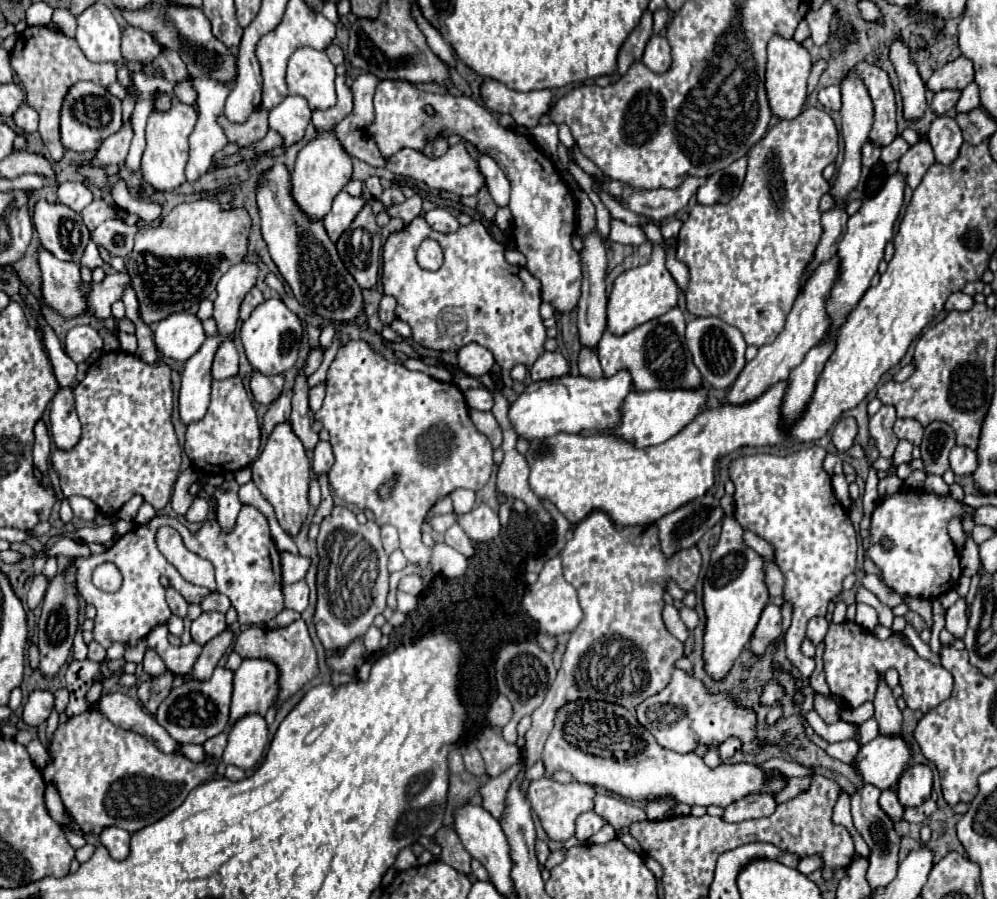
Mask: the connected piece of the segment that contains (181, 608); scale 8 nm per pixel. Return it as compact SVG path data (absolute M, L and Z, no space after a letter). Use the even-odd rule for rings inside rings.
M160 579L160 583L166 587L166 601L168 601L172 613L178 615L178 617L186 617L188 603L184 601L184 597L170 585L170 579Z

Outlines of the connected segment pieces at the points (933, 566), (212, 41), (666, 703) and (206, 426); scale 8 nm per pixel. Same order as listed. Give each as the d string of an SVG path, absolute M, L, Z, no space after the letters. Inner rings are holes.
M900 491L888 499L880 499L872 513L872 539L866 555L876 563L876 567L880 567L884 583L896 593L938 599L954 589L962 575L960 555L948 535L948 523L954 517L962 521L966 515L974 517L974 507L956 501L950 493L936 495L926 491Z
M146 5L140 11L124 11L122 17L148 33L152 33L166 49L174 49L180 53L188 67L188 75L192 79L198 77L210 77L218 83L232 83L238 75L236 59L232 59L232 51L228 45L220 43L212 35L212 25L208 23L208 17L202 13L202 9L196 7L174 7L174 5Z
M680 669L674 671L670 687L638 705L636 717L662 747L676 753L690 753L698 745L720 745L728 737L742 741L742 753L756 753L768 745L756 733L756 711L736 703L730 693L710 693L700 679Z
M238 375L228 377L226 381L212 383L212 399L210 407L202 421L196 421L186 431L184 451L192 459L192 465L210 475L224 475L230 471L238 471L248 467L260 447L260 427L256 419L256 411L246 397L246 389Z

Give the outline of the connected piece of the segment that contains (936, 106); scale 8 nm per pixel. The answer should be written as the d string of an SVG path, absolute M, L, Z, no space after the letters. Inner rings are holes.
M958 89L940 91L932 99L932 109L934 109L936 115L944 115L944 113L948 113L948 111L952 111L956 107L958 99L960 99L960 91Z

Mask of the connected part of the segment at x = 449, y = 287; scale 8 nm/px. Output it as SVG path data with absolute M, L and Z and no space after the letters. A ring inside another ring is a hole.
M416 217L400 231L390 233L382 247L382 259L384 293L396 299L396 317L412 327L412 339L418 345L436 351L456 349L456 337L438 331L438 319L446 307L462 307L468 323L460 335L462 345L478 343L492 349L502 369L512 369L518 363L532 367L546 351L546 327L538 313L542 303L540 281L528 269L526 283L514 275L514 267L504 257L504 247L490 237L482 221L474 219L454 233L438 233L422 217ZM426 237L438 241L444 251L444 263L438 271L426 271L416 261L416 249Z

